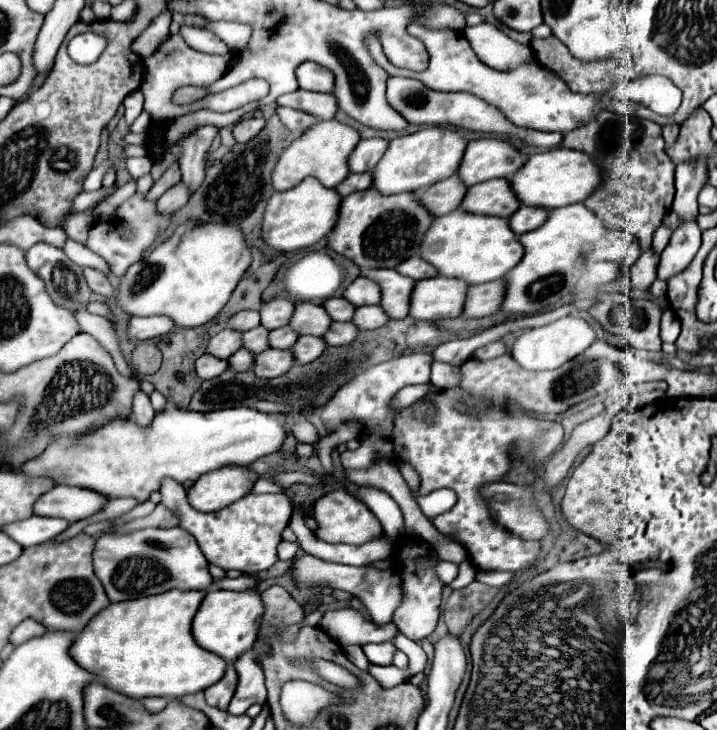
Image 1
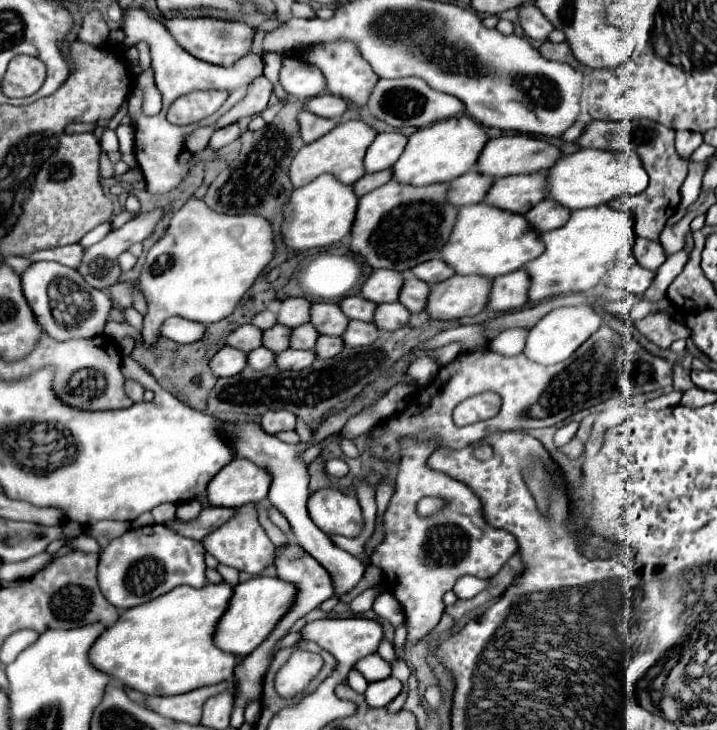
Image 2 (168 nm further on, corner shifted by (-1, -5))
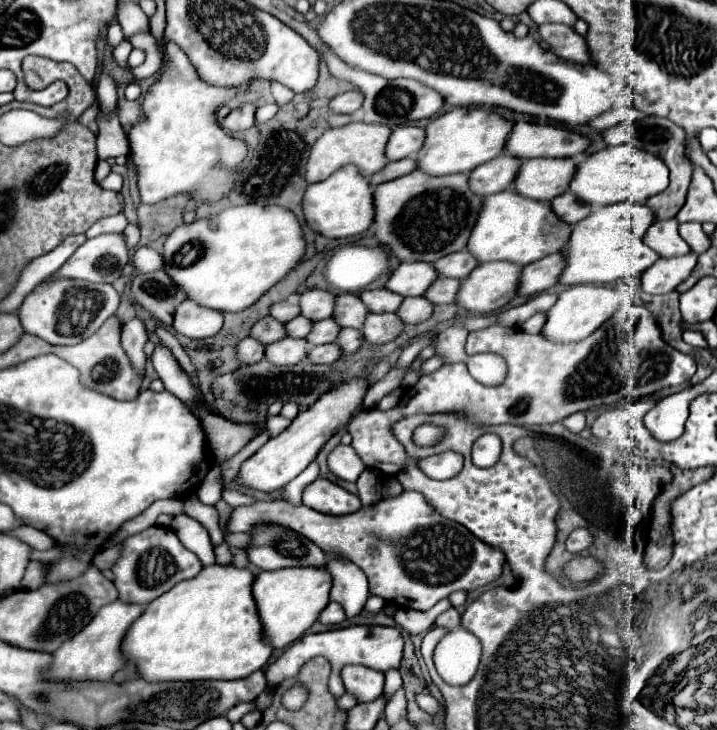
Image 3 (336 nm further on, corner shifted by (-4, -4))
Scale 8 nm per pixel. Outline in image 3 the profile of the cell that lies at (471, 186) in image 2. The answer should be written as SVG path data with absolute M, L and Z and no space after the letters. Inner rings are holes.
M500 154L488 164L480 164L470 172L470 188L480 196L490 196L512 186L522 160L510 154Z

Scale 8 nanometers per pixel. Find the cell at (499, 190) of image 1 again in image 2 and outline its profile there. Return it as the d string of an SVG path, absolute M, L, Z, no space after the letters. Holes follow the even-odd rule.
M545 173L511 175L493 181L485 195L485 205L525 215L533 205L545 199Z

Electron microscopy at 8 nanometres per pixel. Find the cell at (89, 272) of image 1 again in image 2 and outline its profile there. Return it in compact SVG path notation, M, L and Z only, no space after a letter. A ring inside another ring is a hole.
M113 283L111 287L107 287L113 303L117 303L119 307L129 307L131 305L131 293L129 293L129 283Z

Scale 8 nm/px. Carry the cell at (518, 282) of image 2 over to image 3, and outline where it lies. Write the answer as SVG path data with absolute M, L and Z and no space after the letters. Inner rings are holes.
M554 252L542 260L536 260L528 266L524 266L522 276L520 276L520 288L518 292L524 296L532 296L538 292L544 292L552 288L558 282L558 276L564 270L564 252Z

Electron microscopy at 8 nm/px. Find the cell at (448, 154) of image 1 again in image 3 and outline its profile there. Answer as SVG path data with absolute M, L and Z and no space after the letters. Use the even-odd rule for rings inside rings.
M470 106L470 108L454 108L442 116L432 118L426 126L426 142L424 148L416 154L418 168L428 172L430 176L472 172L478 164L484 164L504 152L504 144L508 134L512 132L512 122L496 114L492 108Z

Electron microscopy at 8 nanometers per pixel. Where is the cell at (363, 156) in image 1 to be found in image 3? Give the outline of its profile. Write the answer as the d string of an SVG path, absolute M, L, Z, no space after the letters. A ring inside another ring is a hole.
M400 126L392 132L388 144L386 144L386 156L388 160L402 160L408 156L414 156L426 140L426 130L418 126Z

